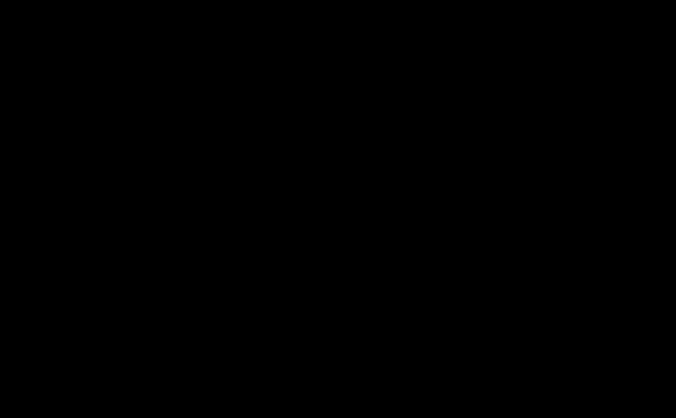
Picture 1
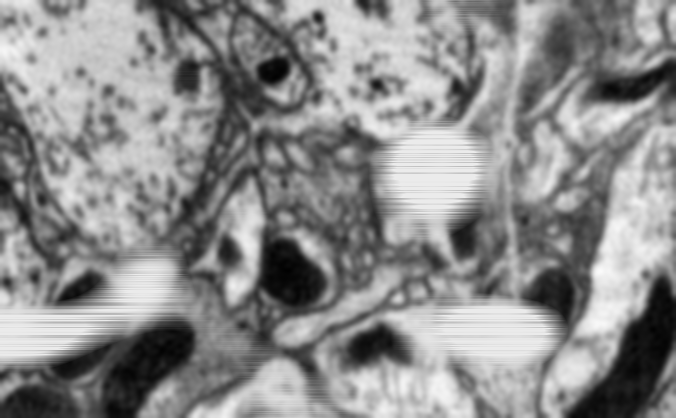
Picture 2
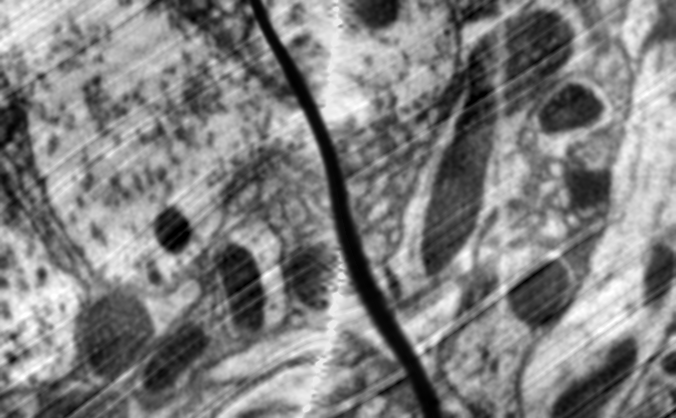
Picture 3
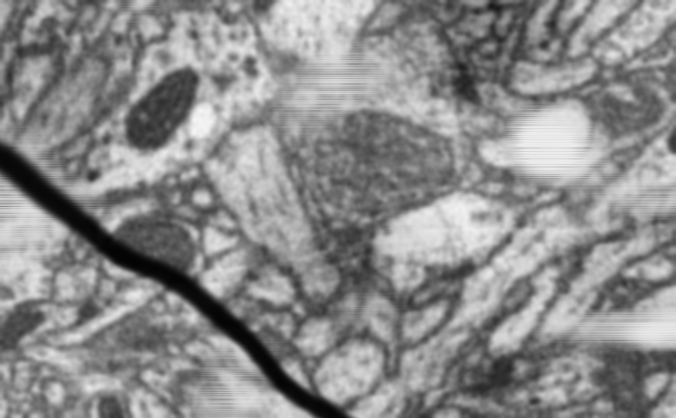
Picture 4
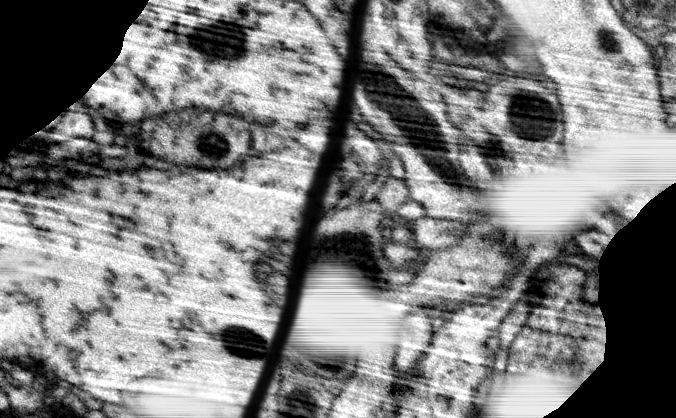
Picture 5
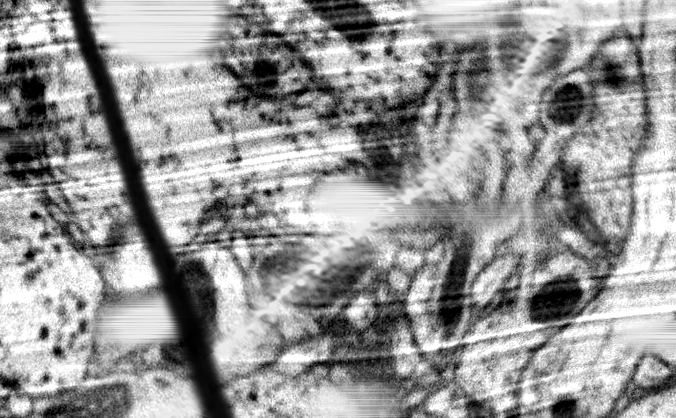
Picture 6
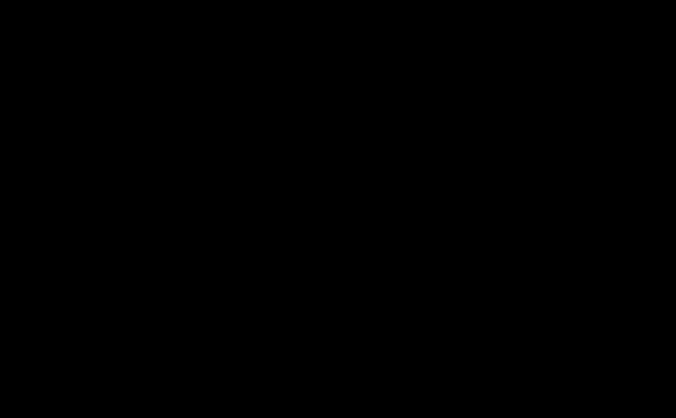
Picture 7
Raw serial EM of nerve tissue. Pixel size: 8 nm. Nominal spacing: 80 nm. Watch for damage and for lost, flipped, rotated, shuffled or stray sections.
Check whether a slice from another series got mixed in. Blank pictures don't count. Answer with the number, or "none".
4

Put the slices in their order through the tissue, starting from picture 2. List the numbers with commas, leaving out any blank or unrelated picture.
2, 3, 5, 6

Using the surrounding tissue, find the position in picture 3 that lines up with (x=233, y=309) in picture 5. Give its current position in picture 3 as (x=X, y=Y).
(x=197, y=201)

